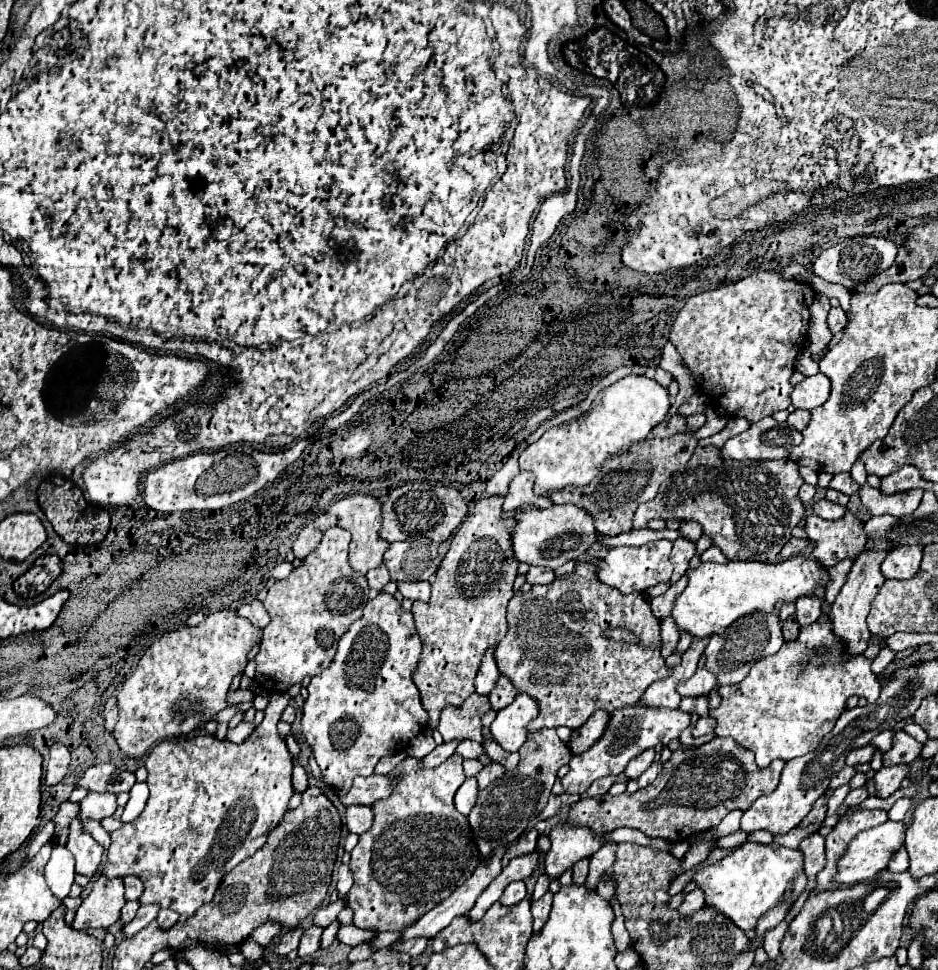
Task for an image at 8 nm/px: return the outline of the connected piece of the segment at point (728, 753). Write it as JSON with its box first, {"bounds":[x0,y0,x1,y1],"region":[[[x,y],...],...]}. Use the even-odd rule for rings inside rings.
{"bounds":[568,736,784,842],"region":[[[716,736],[702,746],[680,746],[672,752],[672,758],[664,764],[658,778],[630,796],[602,794],[578,800],[570,810],[568,822],[588,826],[594,832],[610,832],[614,828],[628,826],[642,830],[650,838],[682,842],[704,828],[720,824],[728,812],[736,808],[748,810],[756,798],[770,794],[780,782],[784,764],[784,760],[774,760],[762,770],[756,766],[750,750],[744,750],[732,742],[732,738]]]}

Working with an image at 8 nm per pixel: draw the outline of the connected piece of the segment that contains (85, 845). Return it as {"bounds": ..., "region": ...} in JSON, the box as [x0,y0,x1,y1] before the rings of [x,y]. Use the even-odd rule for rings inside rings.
{"bounds":[66,820,104,878],"region":[[[72,820],[70,824],[70,836],[66,848],[76,858],[76,874],[92,878],[94,872],[98,870],[104,848],[88,832],[82,832],[80,820]]]}

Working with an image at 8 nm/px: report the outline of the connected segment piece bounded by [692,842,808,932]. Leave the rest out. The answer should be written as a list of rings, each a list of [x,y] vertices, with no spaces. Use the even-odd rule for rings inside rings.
[[[744,842],[718,864],[696,872],[692,880],[706,892],[706,904],[726,914],[744,932],[754,930],[760,914],[766,914],[772,906],[780,906],[780,902],[784,902],[788,886],[792,886],[790,894],[794,900],[798,900],[808,886],[808,876],[804,874],[804,854],[800,850],[752,842]]]

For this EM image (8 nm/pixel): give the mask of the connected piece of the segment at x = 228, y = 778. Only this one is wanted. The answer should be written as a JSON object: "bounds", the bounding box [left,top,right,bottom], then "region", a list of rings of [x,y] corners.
{"bounds":[102,692,294,918],"region":[[[274,692],[270,704],[266,706],[264,722],[256,726],[256,730],[242,744],[220,742],[218,738],[210,736],[196,736],[166,740],[154,746],[144,764],[148,770],[146,782],[150,786],[148,804],[134,822],[122,824],[120,830],[110,834],[112,844],[108,848],[102,874],[108,878],[124,878],[130,874],[138,876],[146,888],[140,896],[140,904],[156,902],[162,908],[184,914],[186,918],[192,918],[200,906],[208,904],[214,898],[222,878],[264,846],[268,834],[278,826],[288,810],[288,802],[294,794],[290,782],[294,760],[284,738],[278,734],[276,724],[290,700],[292,698],[286,692]]]}

